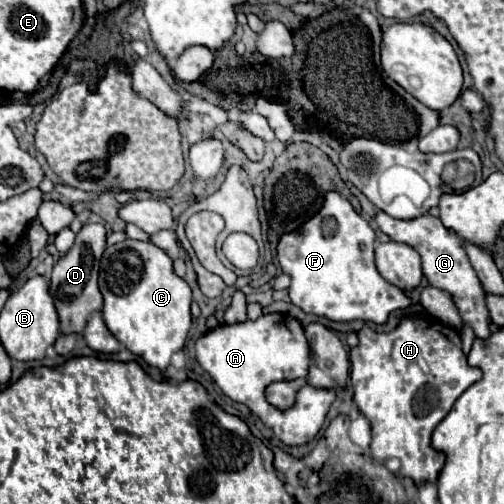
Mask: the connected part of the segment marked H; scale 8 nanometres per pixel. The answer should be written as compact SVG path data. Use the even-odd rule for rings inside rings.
M415 317L403 319L393 331L377 333L371 327L363 327L359 333L359 345L351 349L351 383L355 387L355 403L361 413L371 421L373 441L371 455L377 461L397 457L401 461L401 475L421 481L435 481L445 465L445 453L431 447L431 433L437 423L449 413L455 399L475 381L481 379L481 369L467 365L467 357L461 351L461 337L455 329L443 329L435 321L423 321Z

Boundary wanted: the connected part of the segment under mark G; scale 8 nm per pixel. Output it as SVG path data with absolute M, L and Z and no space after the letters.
M377 211L375 223L393 241L411 245L421 255L423 275L427 277L427 281L433 287L439 287L439 289L453 295L461 319L473 327L473 331L479 339L489 337L491 331L489 331L489 311L485 305L485 289L483 289L475 269L471 267L469 257L465 253L465 247L463 247L461 239L457 237L457 233L453 229L445 227L439 217L433 217L429 213L413 217L413 219L395 219L395 217L389 217L385 211Z

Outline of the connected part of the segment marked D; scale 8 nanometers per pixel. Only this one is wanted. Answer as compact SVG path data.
M87 223L81 227L81 231L75 237L73 247L67 251L67 255L59 257L59 261L53 267L51 277L51 297L55 301L61 331L63 333L81 333L85 329L85 323L93 311L101 311L103 307L103 295L97 285L99 277L99 265L103 251L107 247L107 227L103 223Z

